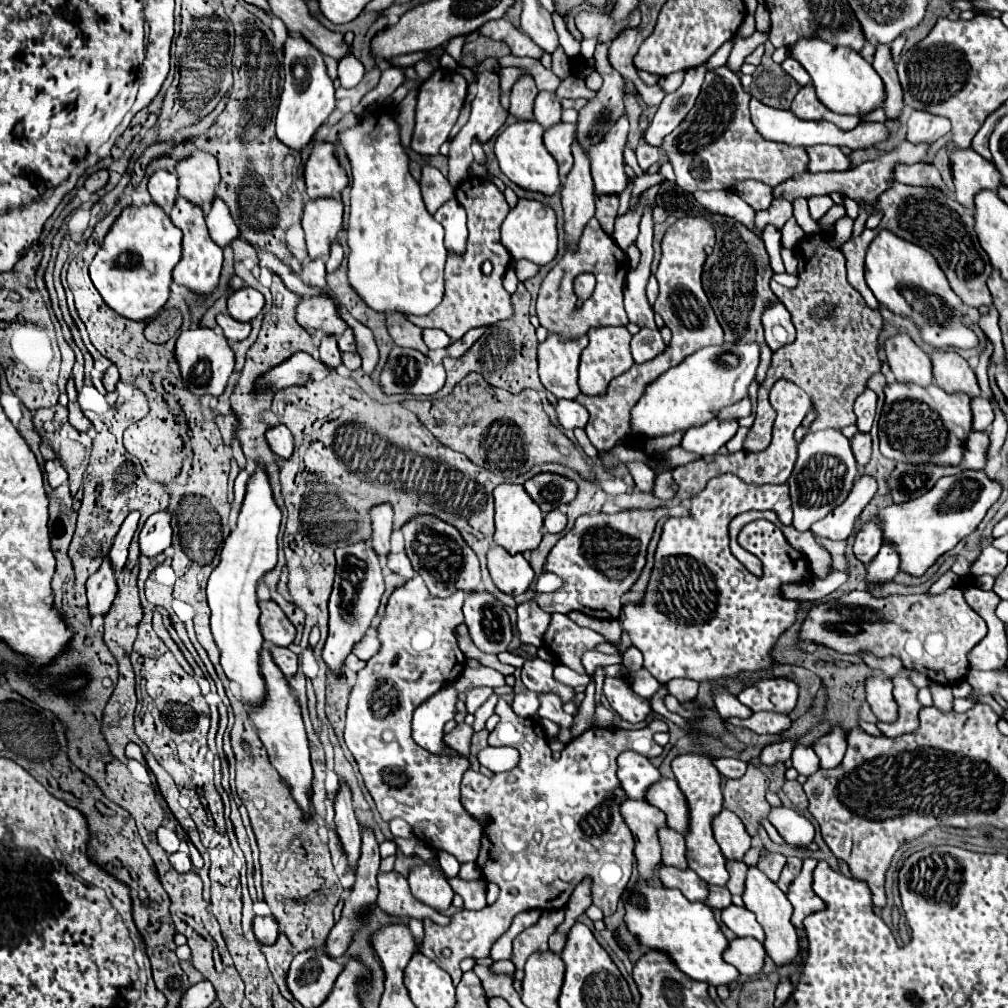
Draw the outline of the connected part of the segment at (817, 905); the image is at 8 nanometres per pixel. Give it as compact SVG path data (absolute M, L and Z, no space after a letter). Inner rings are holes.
M805 859L803 861L803 869L801 869L801 875L795 877L795 881L791 883L789 891L787 891L787 897L793 905L793 917L791 917L791 923L805 931L803 929L803 919L809 917L811 913L817 913L817 911L823 911L825 909L825 901L819 899L813 891L813 869L815 869L817 861L815 859Z

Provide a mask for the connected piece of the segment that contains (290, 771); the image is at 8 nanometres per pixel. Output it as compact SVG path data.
M263 649L263 653L261 653L261 673L267 681L267 701L259 709L251 709L251 719L259 731L259 739L263 741L263 745L269 753L271 765L277 769L281 779L287 783L293 799L297 801L297 805L303 813L303 819L309 821L311 819L313 769L311 769L311 761L309 761L309 745L307 745L307 735L305 735L305 727L303 727L303 719L301 719L301 709L297 705L295 695L291 693L291 689L287 685L285 675L275 665L275 661L271 659L267 649Z

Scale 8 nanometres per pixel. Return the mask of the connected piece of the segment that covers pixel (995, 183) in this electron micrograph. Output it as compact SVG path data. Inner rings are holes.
M955 149L951 155L953 165L953 181L957 191L957 201L975 211L975 195L983 189L997 189L1001 185L999 171L991 161L981 157L977 151L969 149Z

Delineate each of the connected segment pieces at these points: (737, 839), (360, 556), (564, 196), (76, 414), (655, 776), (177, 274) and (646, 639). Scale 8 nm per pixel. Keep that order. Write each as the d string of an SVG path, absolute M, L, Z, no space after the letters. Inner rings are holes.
M727 809L715 817L713 835L729 861L743 861L745 853L751 849L751 835L747 833L743 821L739 821L739 817Z
M361 539L357 543L335 549L335 559L337 559L337 575L329 599L329 637L323 647L323 659L335 673L341 673L343 671L341 665L345 657L351 653L351 645L359 641L365 635L367 627L371 625L371 619L377 613L385 587L379 555L369 547L367 541Z
M577 139L573 141L573 157L575 165L569 171L561 189L561 201L565 211L565 241L571 245L577 243L583 227L595 215L595 189L591 165L585 149L579 145Z
M73 381L67 383L67 395L69 395L69 423L77 429L77 431L89 431L91 429L91 421L83 415L79 403L77 403L77 391Z
M625 751L617 759L619 769L617 777L625 789L625 793L631 799L641 799L645 801L645 795L651 785L655 785L661 779L661 773L657 767L651 765L651 761L639 753Z
M177 197L173 209L171 209L171 221L183 231L183 257L179 265L173 269L173 281L181 287L187 287L199 297L209 297L219 287L221 277L221 265L223 265L223 251L211 241L207 233L207 225L203 219L203 211L197 205L191 205L189 201L183 201Z
M733 475L715 477L707 487L691 499L689 517L673 517L663 525L661 539L655 551L655 565L651 579L639 603L627 603L621 609L619 623L629 633L633 645L643 653L643 667L661 683L675 677L687 677L695 681L715 681L719 677L741 671L765 671L771 669L771 649L785 629L797 621L801 601L783 597L783 585L809 583L811 573L789 573L789 575L751 575L729 551L729 521L749 509L771 509L779 513L785 525L791 523L791 501L787 485L761 485L751 487L739 483Z

